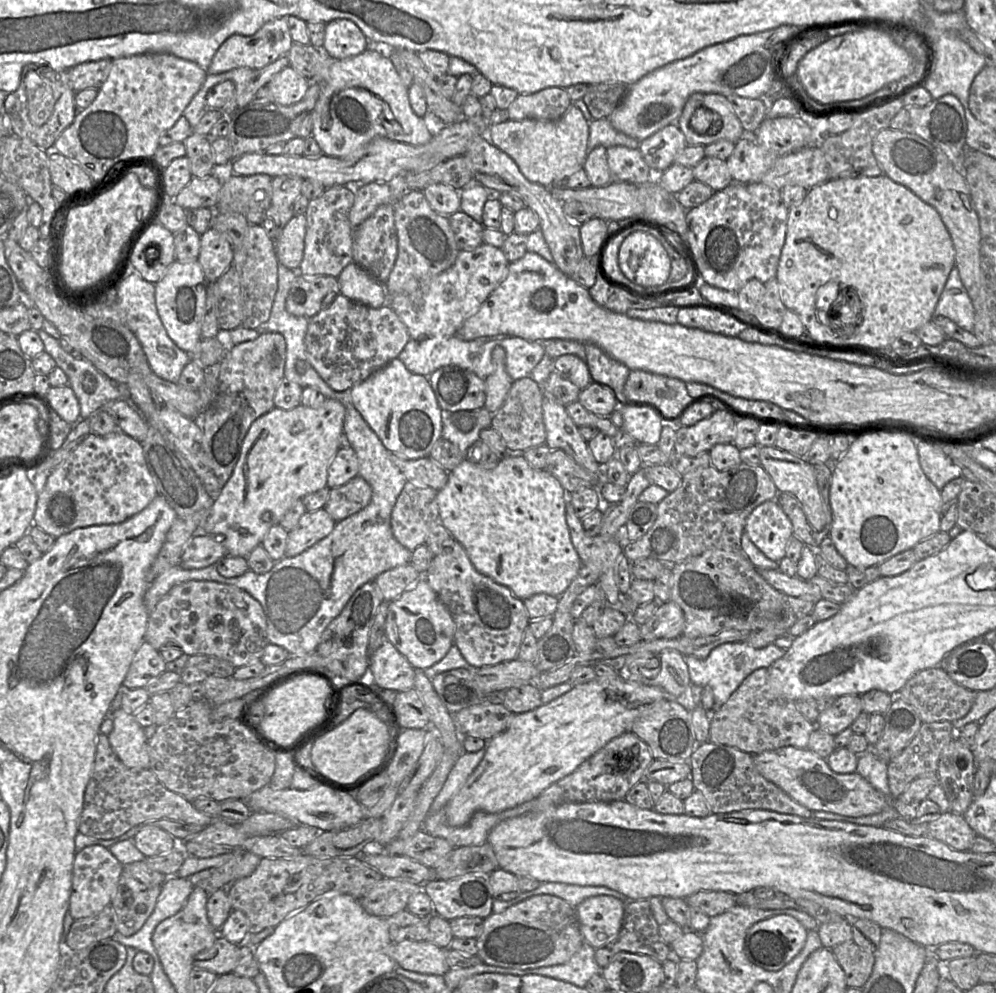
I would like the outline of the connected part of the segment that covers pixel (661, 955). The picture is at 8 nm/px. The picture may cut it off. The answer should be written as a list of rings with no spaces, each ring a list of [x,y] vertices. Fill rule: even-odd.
[[[648,900],[626,902],[618,935],[606,946],[595,949],[595,961],[604,968],[620,952],[647,955],[660,963],[673,959],[671,945],[661,939],[658,929]]]

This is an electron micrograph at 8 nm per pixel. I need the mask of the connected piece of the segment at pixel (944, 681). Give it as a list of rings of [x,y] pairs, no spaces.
[[[942,667],[927,668],[914,674],[899,691],[899,697],[910,704],[924,722],[954,722],[967,715],[975,698],[972,691],[956,683]]]

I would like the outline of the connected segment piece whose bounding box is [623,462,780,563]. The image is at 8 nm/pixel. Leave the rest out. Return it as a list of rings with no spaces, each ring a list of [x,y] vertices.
[[[742,462],[739,466],[727,471],[719,471],[712,466],[692,470],[682,475],[681,484],[676,490],[669,492],[657,503],[656,521],[641,538],[623,547],[624,555],[629,561],[656,559],[679,563],[711,549],[740,551],[745,523],[750,513],[760,504],[775,500],[779,493],[772,478],[761,466],[752,466]]]

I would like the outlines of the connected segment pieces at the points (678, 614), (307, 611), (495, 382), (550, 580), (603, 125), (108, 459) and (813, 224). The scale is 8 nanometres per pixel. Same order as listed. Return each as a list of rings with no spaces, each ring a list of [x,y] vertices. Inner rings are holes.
[[[673,601],[665,602],[640,625],[641,641],[669,639],[682,635],[685,617],[682,609]]]
[[[279,263],[278,287],[269,319],[257,329],[260,334],[281,334],[286,343],[284,378],[302,388],[312,388],[326,399],[339,401],[345,408],[343,432],[358,459],[358,475],[371,487],[369,504],[359,512],[336,522],[332,532],[313,546],[294,557],[283,557],[264,574],[251,570],[241,576],[225,578],[214,565],[201,569],[174,566],[158,576],[149,586],[144,604],[148,612],[175,586],[190,581],[213,581],[236,586],[254,597],[262,606],[266,618],[266,637],[270,644],[284,648],[290,656],[304,656],[316,652],[322,633],[342,612],[352,595],[362,585],[390,569],[409,564],[412,551],[401,545],[391,529],[391,513],[407,480],[391,461],[388,451],[375,432],[354,408],[349,390],[337,392],[330,388],[307,360],[305,335],[309,319],[294,316],[286,309],[286,298],[298,272]],[[297,361],[305,362],[305,372],[296,371]]]
[[[494,347],[491,353],[493,371],[484,379],[485,403],[484,408],[495,413],[502,406],[513,380],[505,370],[505,351],[501,347]]]
[[[508,452],[508,455],[502,457],[498,465],[491,470],[480,468],[468,460],[462,461],[448,473],[448,481],[441,490],[437,491],[436,499],[442,525],[464,548],[475,569],[496,583],[509,588],[515,597],[524,600],[539,593],[559,597],[578,574],[582,562],[572,545],[570,531],[566,522],[566,501],[568,500],[568,494],[555,477],[546,470],[538,470],[530,466],[521,456],[521,453]]]
[[[600,118],[589,122],[587,154],[598,146],[603,146],[606,149],[612,146],[638,149],[639,143],[640,141],[614,129],[608,118]]]
[[[121,431],[106,436],[89,434],[38,493],[33,525],[56,539],[78,528],[122,523],[141,512],[156,496],[141,442]]]
[[[886,175],[876,177],[850,177],[829,179],[810,188],[803,201],[790,207],[787,219],[785,243],[781,250],[776,280],[779,285],[780,298],[787,310],[795,312],[801,319],[806,336],[817,341],[827,341],[836,344],[861,344],[881,350],[890,355],[897,355],[890,348],[892,342],[903,333],[915,332],[924,324],[932,321],[934,311],[951,270],[955,267],[955,248],[951,236],[937,210],[924,202],[907,187],[893,181]],[[846,289],[856,289],[863,304],[863,320],[858,327],[849,329],[849,333],[837,333],[829,327],[828,312],[839,297],[846,296]]]

